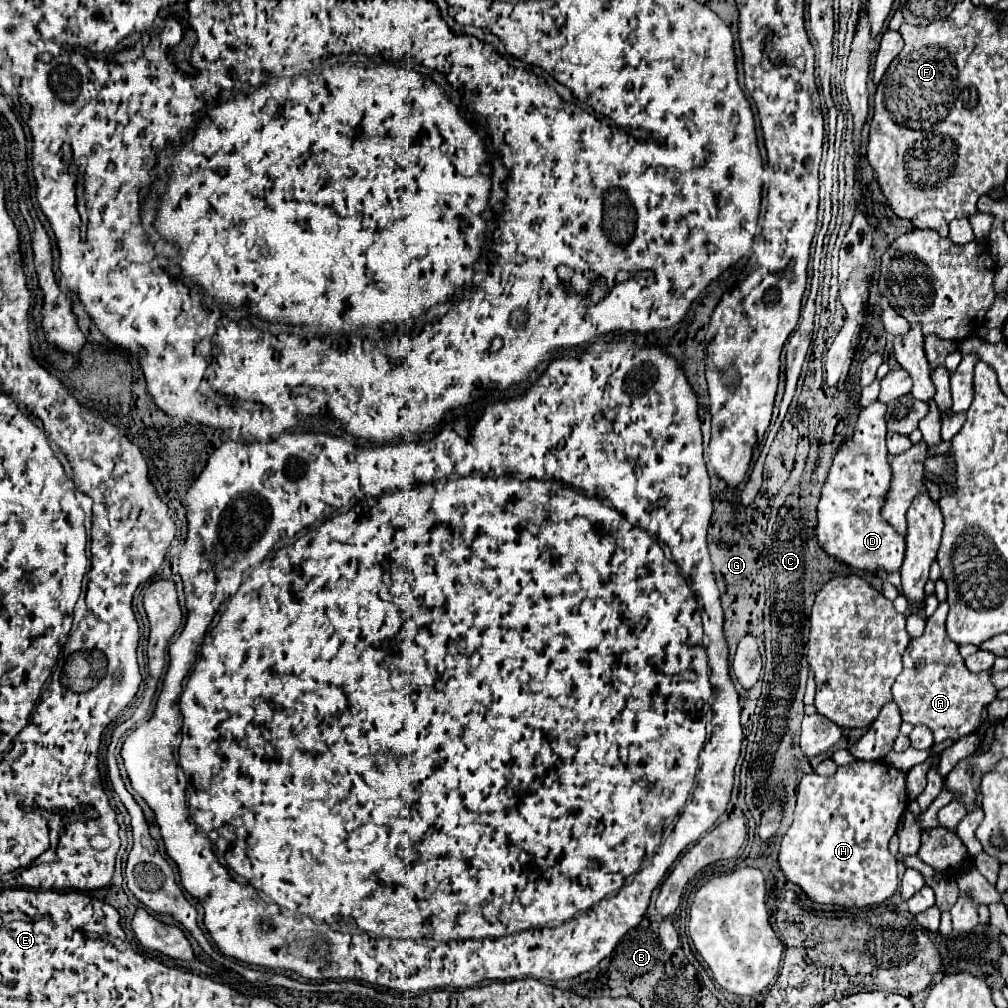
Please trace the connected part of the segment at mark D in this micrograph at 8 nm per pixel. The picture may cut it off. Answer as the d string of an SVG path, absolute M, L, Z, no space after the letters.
M874 402L860 410L854 434L838 448L828 478L820 492L818 502L818 546L832 558L848 564L854 570L876 574L876 572L898 572L904 558L904 538L884 520L882 506L890 490L892 470L886 450L886 406Z

